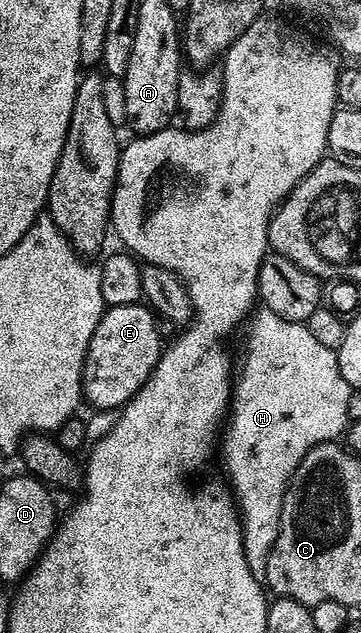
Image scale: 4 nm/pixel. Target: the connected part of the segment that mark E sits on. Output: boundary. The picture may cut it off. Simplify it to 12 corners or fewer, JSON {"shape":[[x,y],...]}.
{"shape":[[147,304],[105,308],[86,351],[83,400],[119,410],[162,352]]}

